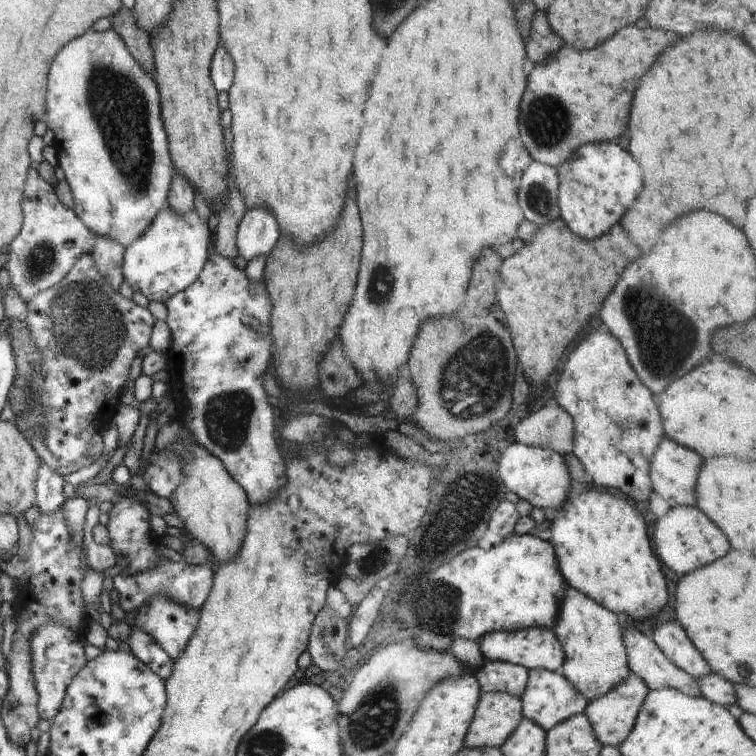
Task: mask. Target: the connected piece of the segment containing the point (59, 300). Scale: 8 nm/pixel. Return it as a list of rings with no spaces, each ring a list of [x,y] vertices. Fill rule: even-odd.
[[[90,253],[80,255],[62,281],[36,294],[27,303],[26,309],[25,326],[41,359],[35,372],[35,378],[41,381],[41,385],[33,390],[33,394],[44,407],[49,407],[49,413],[45,414],[43,441],[52,456],[58,459],[57,474],[63,477],[94,463],[90,455],[91,439],[114,422],[122,404],[121,394],[130,367],[137,354],[148,349],[155,319],[148,309],[128,300],[107,282],[97,270]]]

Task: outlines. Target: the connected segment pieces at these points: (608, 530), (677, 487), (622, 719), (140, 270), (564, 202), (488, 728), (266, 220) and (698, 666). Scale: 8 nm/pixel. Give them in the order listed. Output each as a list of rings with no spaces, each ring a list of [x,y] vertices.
[[[570,488],[567,501],[558,509],[558,516],[551,521],[549,529],[552,531],[549,544],[553,547],[558,573],[565,585],[573,587],[612,613],[625,612],[637,625],[639,619],[653,616],[664,608],[667,602],[666,580],[650,547],[645,520],[630,500],[608,492],[576,492]]]
[[[664,436],[651,457],[649,469],[651,490],[670,506],[695,505],[695,485],[702,463],[703,459],[694,450],[679,446]]]
[[[630,672],[626,679],[614,689],[611,689],[606,695],[589,702],[584,714],[588,718],[594,730],[594,735],[601,745],[619,747],[628,737],[648,692],[649,689],[646,687],[646,684],[636,674]]]
[[[166,204],[150,227],[125,248],[123,278],[149,301],[165,304],[168,298],[190,286],[206,265],[211,225],[206,224],[195,209],[177,213]]]
[[[593,141],[581,145],[555,170],[559,179],[559,216],[573,234],[588,240],[603,236],[616,225],[642,190],[640,166],[614,142]]]
[[[505,691],[482,693],[464,747],[501,748],[523,717],[520,697]]]
[[[264,208],[248,209],[240,220],[237,229],[237,250],[240,256],[244,256],[246,261],[262,255],[266,256],[280,239],[281,231],[276,218]]]
[[[677,620],[656,626],[652,640],[665,658],[694,679],[698,680],[712,672]]]

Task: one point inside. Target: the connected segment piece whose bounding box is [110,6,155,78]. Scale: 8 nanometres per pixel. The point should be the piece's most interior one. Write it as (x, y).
(136, 39)

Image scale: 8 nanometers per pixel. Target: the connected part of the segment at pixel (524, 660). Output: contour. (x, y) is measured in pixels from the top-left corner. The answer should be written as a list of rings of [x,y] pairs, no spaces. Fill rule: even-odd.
[[[533,627],[513,632],[497,631],[482,636],[480,651],[485,660],[503,661],[526,669],[542,668],[563,675],[565,655],[555,633],[545,627]]]

